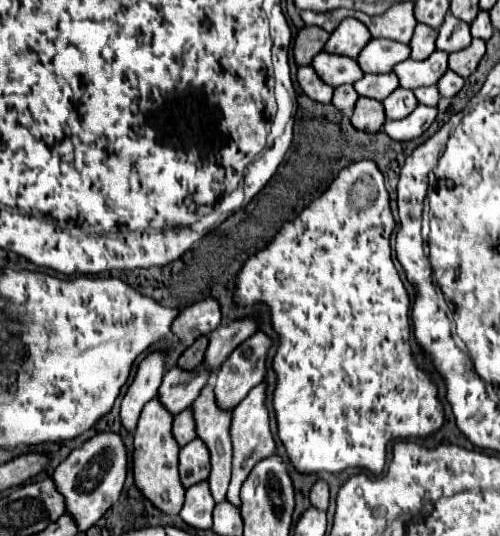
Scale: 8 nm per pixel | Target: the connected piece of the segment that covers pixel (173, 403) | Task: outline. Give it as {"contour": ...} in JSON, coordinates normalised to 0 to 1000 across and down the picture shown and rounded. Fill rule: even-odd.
{"contour":[[[398,681],[382,700],[346,685],[326,700],[314,744],[342,774],[354,774],[394,744],[398,726],[410,722],[418,707],[422,703],[410,696],[410,681]]]}

